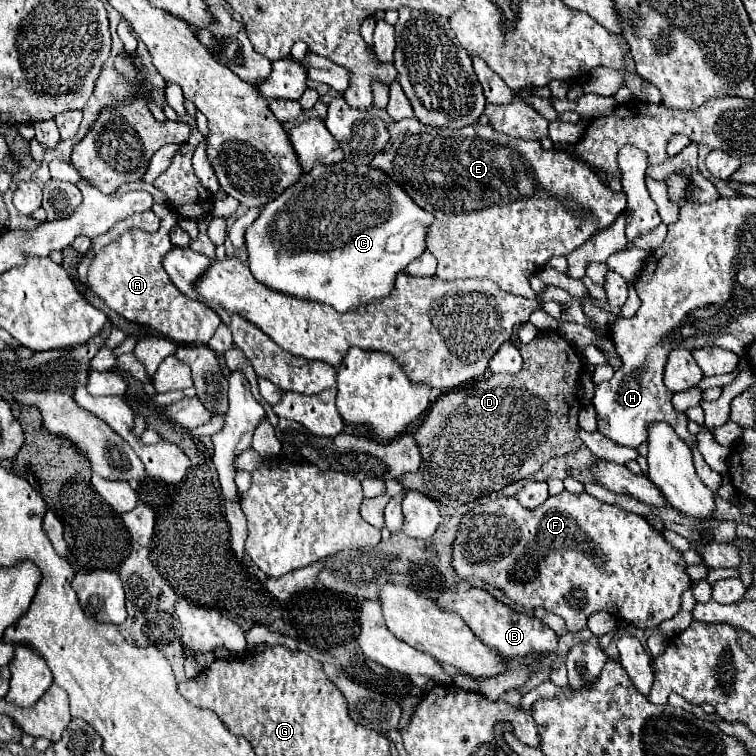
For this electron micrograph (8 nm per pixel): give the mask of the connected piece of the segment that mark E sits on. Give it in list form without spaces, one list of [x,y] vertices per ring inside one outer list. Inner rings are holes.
[[[411,117],[411,119],[401,119],[397,123],[393,123],[389,133],[391,133],[391,139],[389,139],[387,147],[375,155],[371,161],[371,167],[381,169],[389,177],[393,177],[393,181],[397,181],[421,209],[433,213],[435,221],[433,221],[433,225],[429,225],[429,233],[427,233],[425,243],[427,243],[427,251],[431,251],[435,255],[435,259],[439,261],[437,277],[445,279],[445,281],[469,279],[469,277],[491,279],[493,283],[497,283],[507,293],[521,295],[527,299],[535,299],[537,293],[531,289],[529,277],[535,275],[553,255],[555,257],[557,255],[569,255],[571,251],[581,247],[589,237],[593,237],[593,233],[599,233],[601,229],[607,229],[609,225],[613,225],[613,221],[617,221],[617,217],[627,207],[625,193],[623,191],[613,193],[609,189],[609,185],[599,177],[599,173],[595,169],[591,169],[591,165],[585,165],[585,161],[573,157],[567,151],[557,151],[557,149],[545,151],[539,141],[517,141],[517,137],[505,137],[503,133],[497,133],[495,129],[491,129],[489,125],[475,123],[475,125],[469,125],[463,129],[437,129],[431,125],[423,125],[415,117]]]

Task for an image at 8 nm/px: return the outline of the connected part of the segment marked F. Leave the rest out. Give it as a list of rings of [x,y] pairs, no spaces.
[[[563,491],[549,497],[537,509],[525,509],[515,497],[499,497],[487,505],[469,511],[453,543],[453,567],[461,579],[479,577],[501,589],[511,601],[525,609],[543,607],[567,623],[569,631],[583,631],[587,619],[597,611],[607,611],[639,629],[653,629],[661,621],[681,611],[681,595],[691,587],[681,553],[649,525],[641,515],[605,505],[595,497]]]

